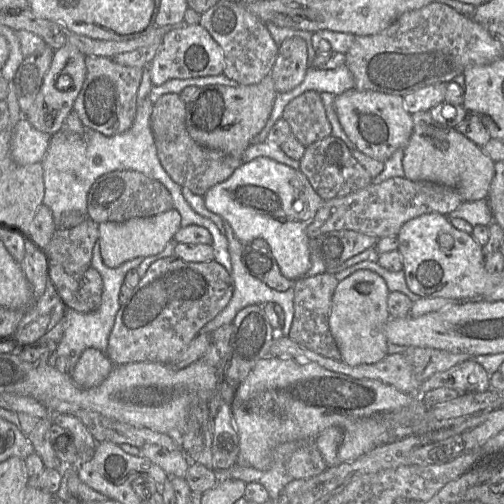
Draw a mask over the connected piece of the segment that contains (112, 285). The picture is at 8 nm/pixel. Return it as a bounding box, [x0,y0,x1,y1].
[48,240,144,365]

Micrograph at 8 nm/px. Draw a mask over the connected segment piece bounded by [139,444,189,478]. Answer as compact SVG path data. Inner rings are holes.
M145 444L139 450L140 457L161 467L169 477L186 477L189 464L182 450L170 451L156 444Z

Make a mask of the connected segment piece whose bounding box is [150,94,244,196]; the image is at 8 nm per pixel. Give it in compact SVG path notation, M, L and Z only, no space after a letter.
M166 94L153 104L150 116L151 130L156 141L157 155L162 167L181 187L187 187L196 195L204 196L216 184L227 180L244 162L219 150L196 143L185 126L186 104L179 94Z

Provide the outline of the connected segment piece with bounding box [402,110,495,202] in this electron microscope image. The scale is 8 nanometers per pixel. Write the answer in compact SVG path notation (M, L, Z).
M430 110L412 114L413 132L404 147L404 177L431 181L454 188L464 202L487 199L495 173L495 162L479 146L455 128L436 122Z

